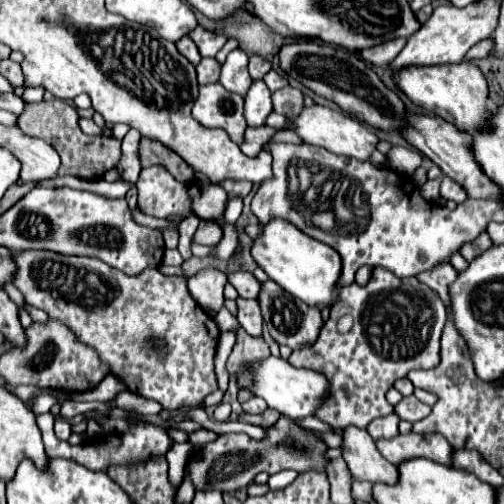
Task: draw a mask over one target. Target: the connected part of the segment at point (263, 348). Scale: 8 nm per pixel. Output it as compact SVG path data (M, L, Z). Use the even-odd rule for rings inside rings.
M240 329L236 333L236 345L228 357L228 373L232 377L238 377L244 373L244 369L248 369L250 363L262 361L264 357L270 357L268 343L262 337L252 337L244 333L244 329Z

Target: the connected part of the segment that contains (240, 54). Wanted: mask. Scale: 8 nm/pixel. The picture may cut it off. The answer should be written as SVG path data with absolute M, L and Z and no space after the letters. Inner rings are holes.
M238 47L234 51L228 53L224 65L222 65L222 73L220 73L220 83L234 93L246 95L252 79L248 75L248 55Z

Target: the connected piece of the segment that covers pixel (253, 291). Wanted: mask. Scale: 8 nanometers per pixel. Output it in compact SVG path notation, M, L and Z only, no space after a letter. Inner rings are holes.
M232 273L232 275L228 275L228 281L236 287L236 291L238 291L238 295L240 297L246 297L246 299L256 299L258 297L258 293L260 293L260 281L252 275L252 273Z

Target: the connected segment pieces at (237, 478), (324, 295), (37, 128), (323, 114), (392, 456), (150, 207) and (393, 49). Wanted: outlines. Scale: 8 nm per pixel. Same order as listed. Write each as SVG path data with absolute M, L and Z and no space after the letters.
M280 415L280 419L266 431L264 439L252 439L246 433L224 433L214 443L206 445L196 453L196 461L192 461L192 481L196 489L218 489L218 491L238 491L248 487L260 471L276 473L282 469L294 469L298 473L306 473L308 469L326 473L326 465L330 459L326 457L328 445L316 435L312 429L300 427L292 417Z
M272 219L268 225L264 225L264 235L254 239L252 257L272 281L276 281L290 295L302 299L306 305L322 309L332 307L338 301L338 279L342 271L338 251L300 233L292 223Z
M52 99L52 101L40 101L40 103L28 103L24 101L24 111L18 115L18 127L24 135L40 137L48 145L52 145L60 159L62 165L58 169L58 177L64 175L76 175L82 179L100 179L106 171L118 167L120 163L120 141L114 137L90 137L82 133L78 125L78 113L74 107L68 107L66 101L62 99Z
M324 105L304 107L300 111L300 115L292 117L288 121L290 121L288 129L294 131L304 143L324 147L324 149L328 149L332 153L354 157L354 159L360 159L360 161L366 161L370 157L370 153L376 149L376 143L378 143L378 137L374 133L368 133L364 123L360 123L358 119L352 119L352 117L340 113L340 111L332 111L332 109L324 107Z
M408 433L408 435L396 435L394 439L380 439L376 445L378 451L384 455L384 459L396 467L402 465L404 461L420 457L442 465L452 465L452 455L454 455L454 449L440 435Z
M152 165L140 171L136 181L138 209L144 215L168 219L168 217L196 217L188 185L172 177L162 165Z
M396 39L396 41L388 41L384 45L376 45L376 47L368 47L360 51L360 57L372 65L388 65L404 47L404 39Z

